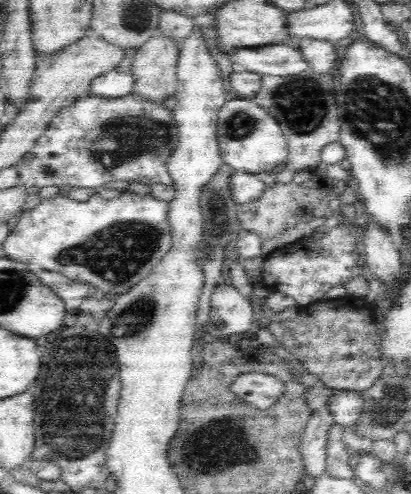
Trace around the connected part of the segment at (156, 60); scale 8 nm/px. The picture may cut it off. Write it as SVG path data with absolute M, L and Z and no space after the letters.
M156 30L148 42L139 49L131 52L131 71L134 75L132 93L137 94L142 100L150 104L163 104L170 96L175 94L177 86L177 64L180 48L171 36Z

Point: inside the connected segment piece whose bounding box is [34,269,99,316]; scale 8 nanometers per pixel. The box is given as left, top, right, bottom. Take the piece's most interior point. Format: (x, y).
(72, 292)

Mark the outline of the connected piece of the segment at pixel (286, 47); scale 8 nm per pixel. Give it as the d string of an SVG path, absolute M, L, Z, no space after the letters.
M282 42L262 45L255 49L235 48L228 58L244 70L258 75L292 76L308 68L307 60L293 43Z

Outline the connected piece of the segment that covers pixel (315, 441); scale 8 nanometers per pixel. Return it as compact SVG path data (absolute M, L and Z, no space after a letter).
M323 406L313 411L307 425L304 427L300 440L300 453L305 466L305 475L316 478L326 473L327 438L333 418L329 408Z

